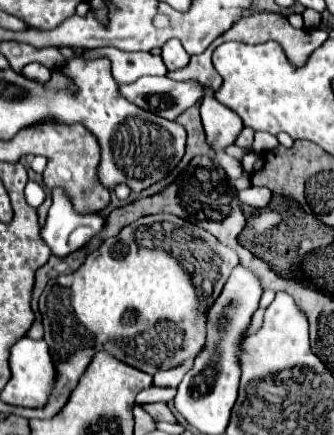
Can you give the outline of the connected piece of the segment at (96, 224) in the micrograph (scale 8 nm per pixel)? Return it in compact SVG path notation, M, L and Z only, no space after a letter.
M59 188L51 192L53 206L49 208L49 216L41 226L41 238L51 248L53 256L65 258L77 248L85 246L91 236L95 236L101 228L105 218L95 216L81 216L73 212L73 206L65 192Z

